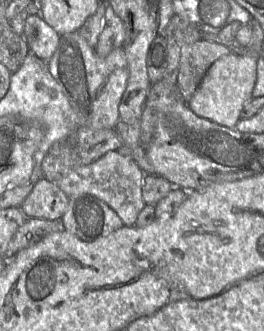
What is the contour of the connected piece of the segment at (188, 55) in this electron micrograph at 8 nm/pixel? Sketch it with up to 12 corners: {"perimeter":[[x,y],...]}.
{"perimeter":[[205,39],[182,48],[177,84],[186,103],[211,65],[232,52]]}

